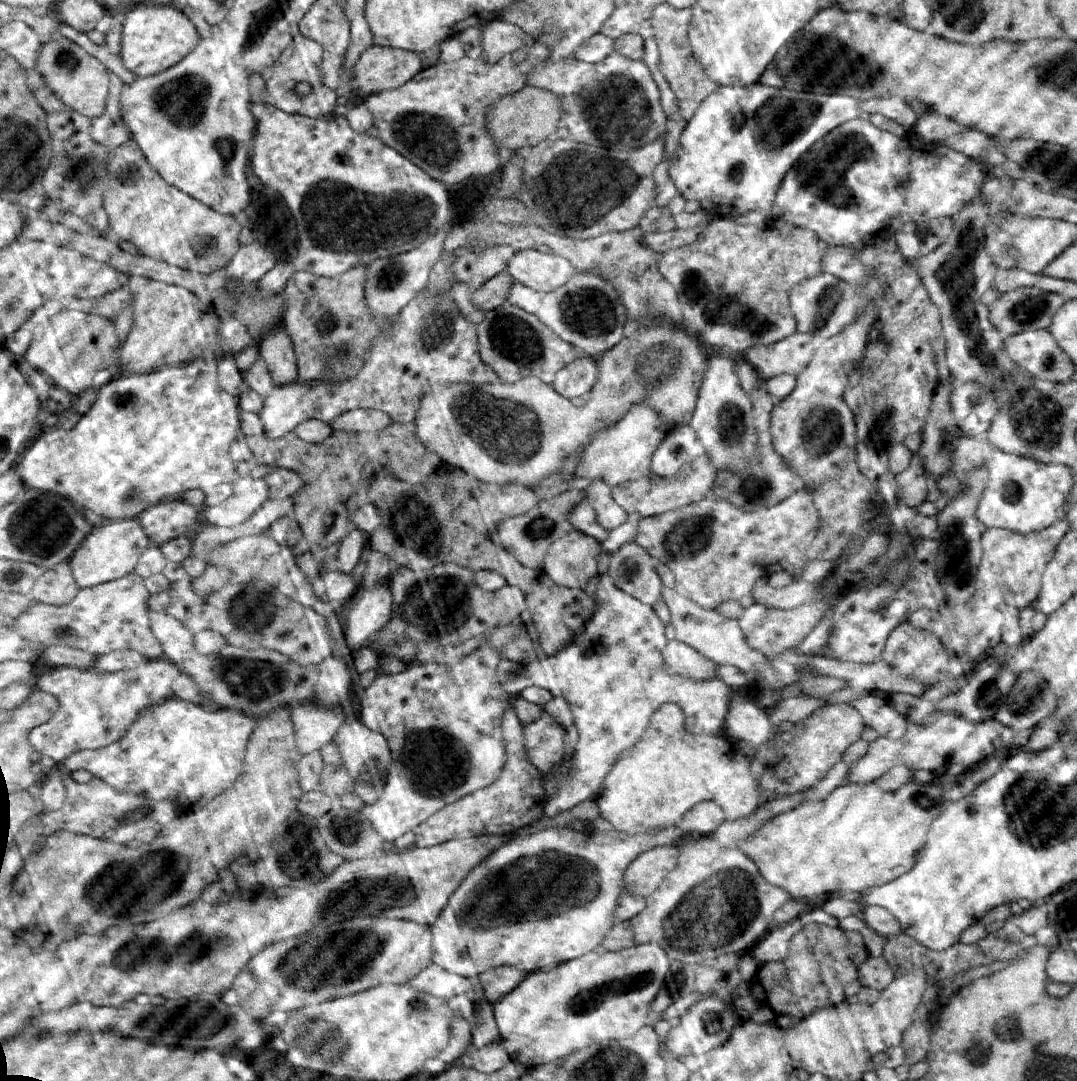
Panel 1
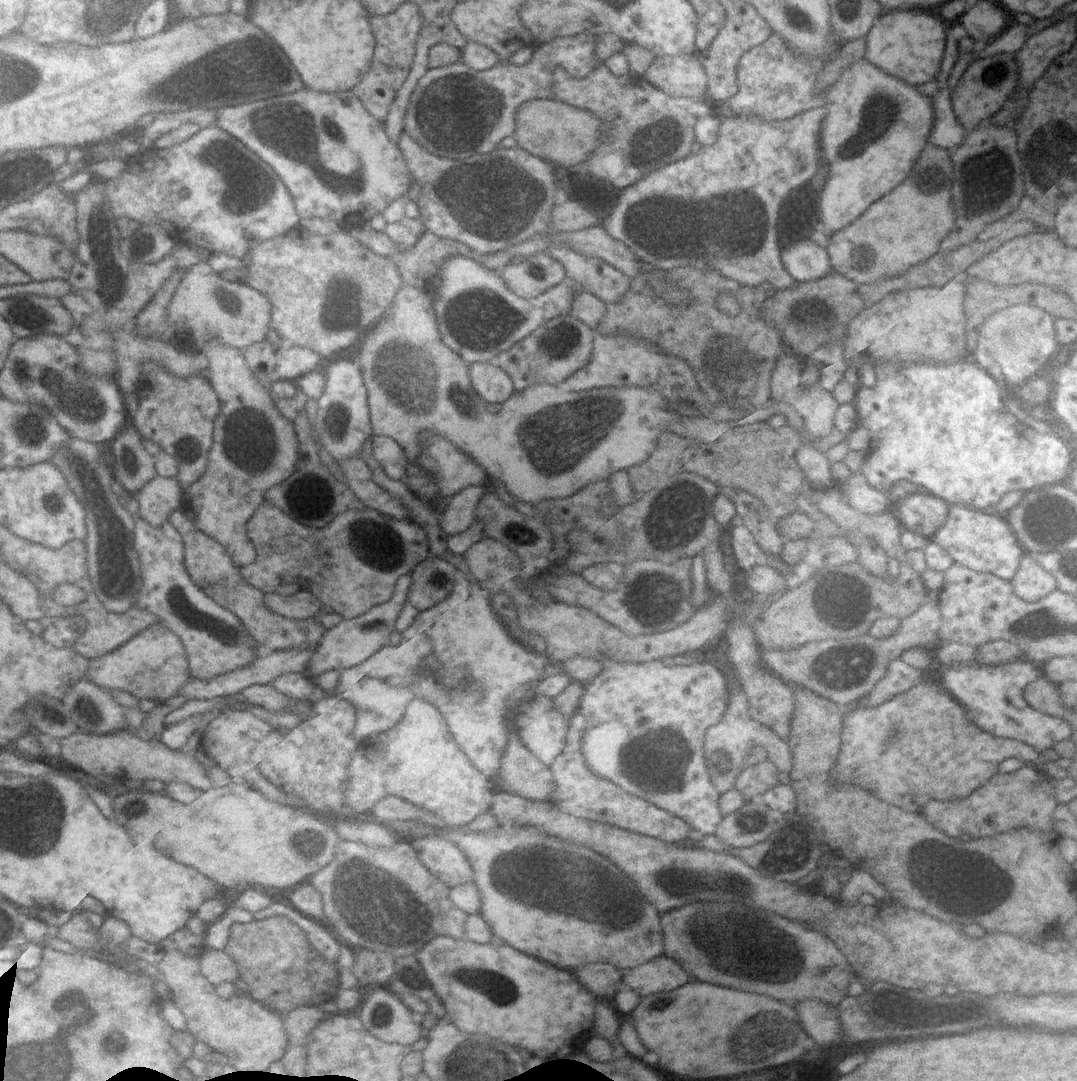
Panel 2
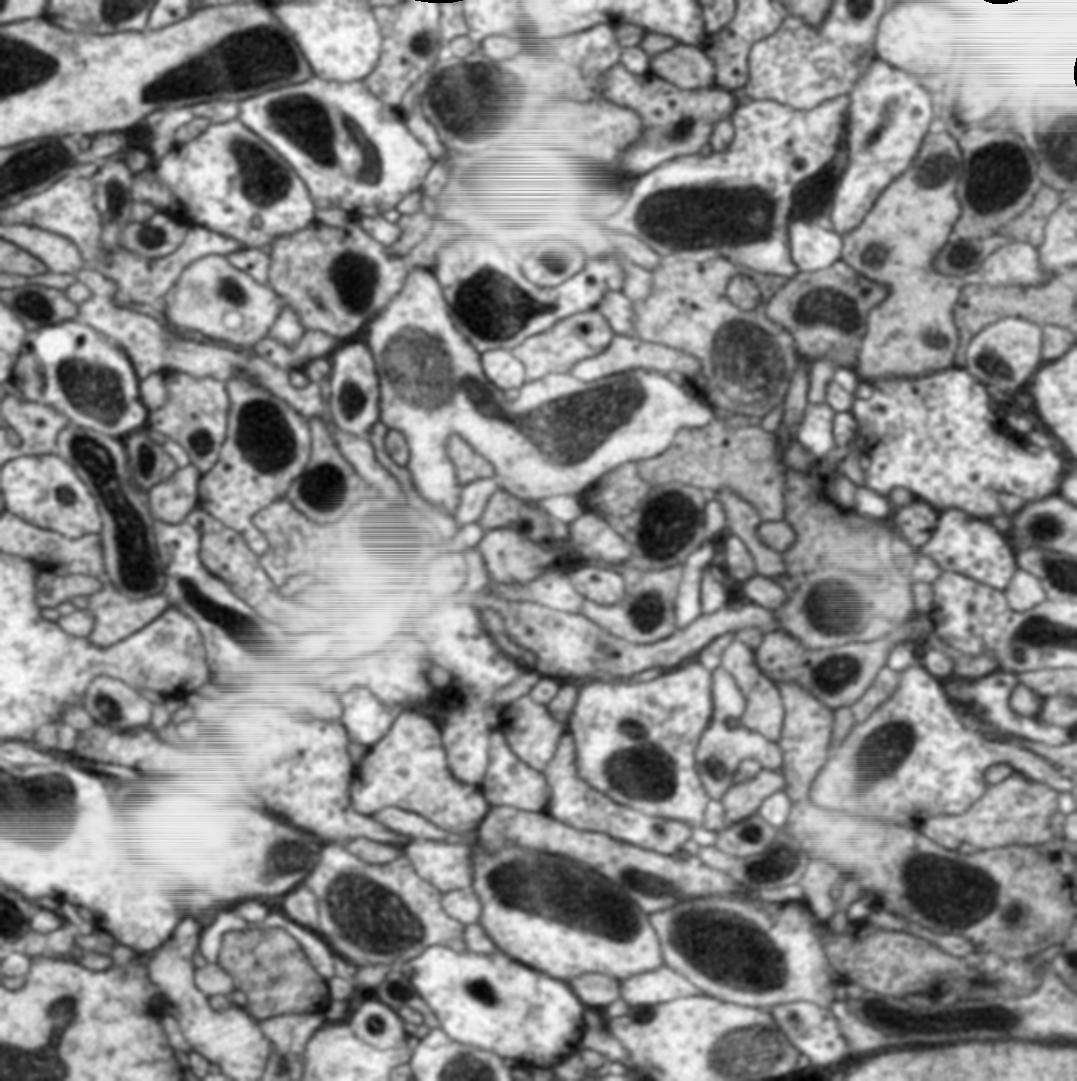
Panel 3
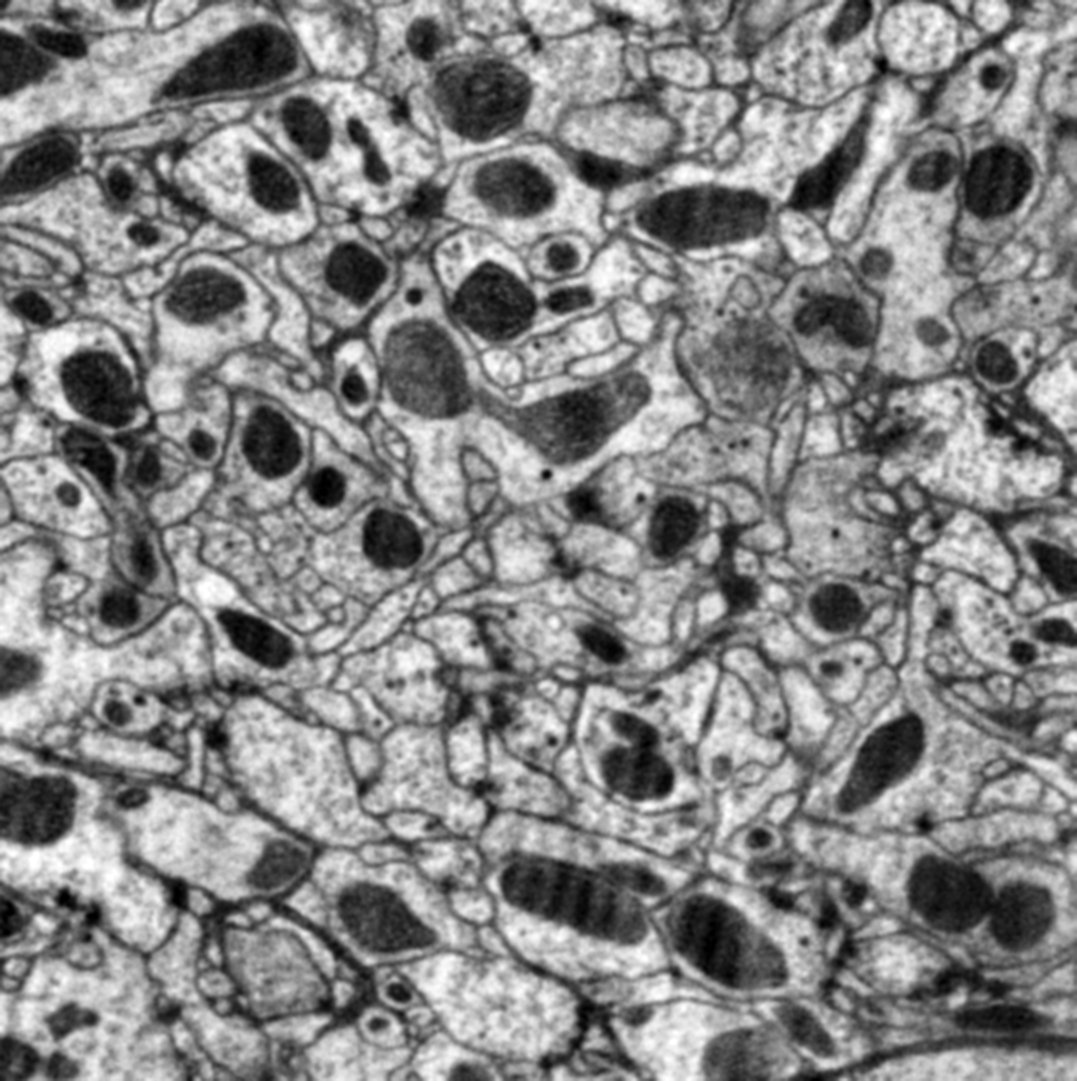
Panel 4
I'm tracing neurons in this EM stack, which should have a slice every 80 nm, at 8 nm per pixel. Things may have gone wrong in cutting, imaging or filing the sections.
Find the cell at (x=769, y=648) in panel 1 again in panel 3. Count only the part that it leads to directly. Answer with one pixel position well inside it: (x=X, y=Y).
(x=224, y=551)

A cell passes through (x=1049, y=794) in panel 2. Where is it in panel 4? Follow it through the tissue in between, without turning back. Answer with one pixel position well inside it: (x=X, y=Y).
(x=1006, y=826)

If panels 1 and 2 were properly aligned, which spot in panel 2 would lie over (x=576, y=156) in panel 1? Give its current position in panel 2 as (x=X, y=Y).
(x=489, y=164)

